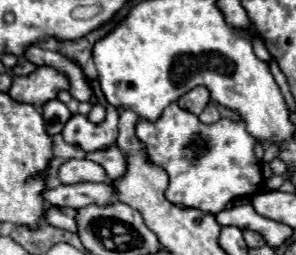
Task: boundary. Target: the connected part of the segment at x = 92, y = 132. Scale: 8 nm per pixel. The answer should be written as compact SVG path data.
M108 105L108 115L102 125L90 123L84 115L76 113L68 119L62 129L62 137L70 145L82 147L82 151L98 151L116 143L118 135L118 115L120 111L114 105Z

